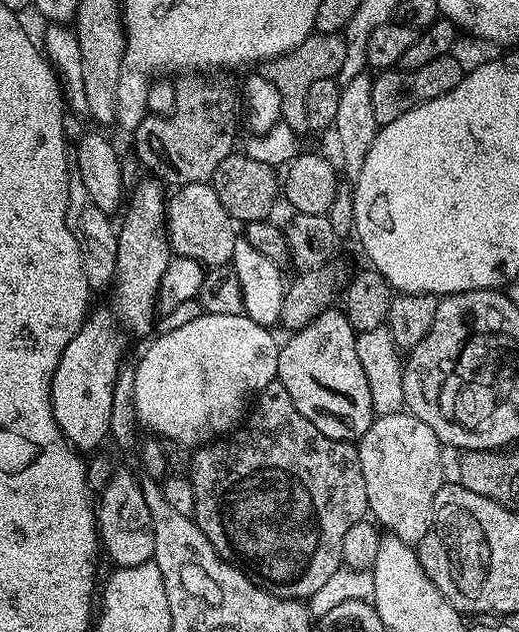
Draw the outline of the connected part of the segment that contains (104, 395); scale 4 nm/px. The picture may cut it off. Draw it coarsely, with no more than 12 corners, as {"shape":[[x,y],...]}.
{"shape":[[108,323],[63,347],[53,418],[78,451],[110,436],[123,365]]}

